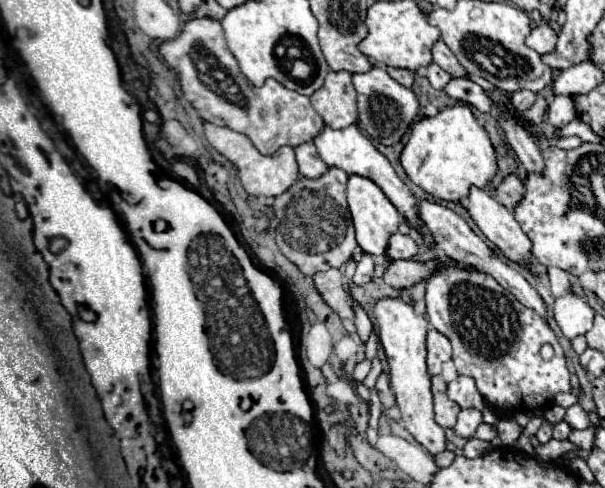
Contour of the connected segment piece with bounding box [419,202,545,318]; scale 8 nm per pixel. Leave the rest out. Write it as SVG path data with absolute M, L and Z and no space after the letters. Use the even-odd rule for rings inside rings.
M419 202L419 216L421 216L421 220L425 222L425 226L431 230L433 240L435 240L437 248L439 248L443 254L447 254L449 258L453 258L453 260L459 262L459 264L465 264L465 266L475 268L477 272L483 272L483 274L493 276L493 278L495 278L505 290L509 290L523 306L533 308L539 316L545 318L545 304L543 304L541 296L537 294L537 290L523 278L523 274L521 274L519 270L513 270L511 266L507 266L507 264L491 250L491 246L489 246L485 240L481 240L481 238L469 228L469 224L467 224L461 216L457 216L453 210L445 208L445 206L441 206L441 204L435 204L435 202Z

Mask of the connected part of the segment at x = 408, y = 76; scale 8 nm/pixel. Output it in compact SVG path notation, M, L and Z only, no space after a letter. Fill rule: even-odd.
M381 66L393 80L397 80L399 84L403 84L403 86L407 86L407 88L411 88L411 84L413 84L413 78L415 78L415 74L413 72L407 72L407 70L399 70L399 68L387 68L387 66Z

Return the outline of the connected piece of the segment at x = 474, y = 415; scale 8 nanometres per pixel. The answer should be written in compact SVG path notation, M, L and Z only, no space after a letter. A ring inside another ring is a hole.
M475 408L461 410L457 424L455 424L455 434L463 436L463 438L473 438L479 424L483 424L483 414L479 410L475 410Z

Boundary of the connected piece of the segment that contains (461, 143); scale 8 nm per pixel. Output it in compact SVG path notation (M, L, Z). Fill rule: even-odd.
M469 106L445 108L435 118L421 118L415 122L409 142L401 152L401 166L413 184L445 202L461 202L469 196L471 186L483 190L497 174L495 148Z

